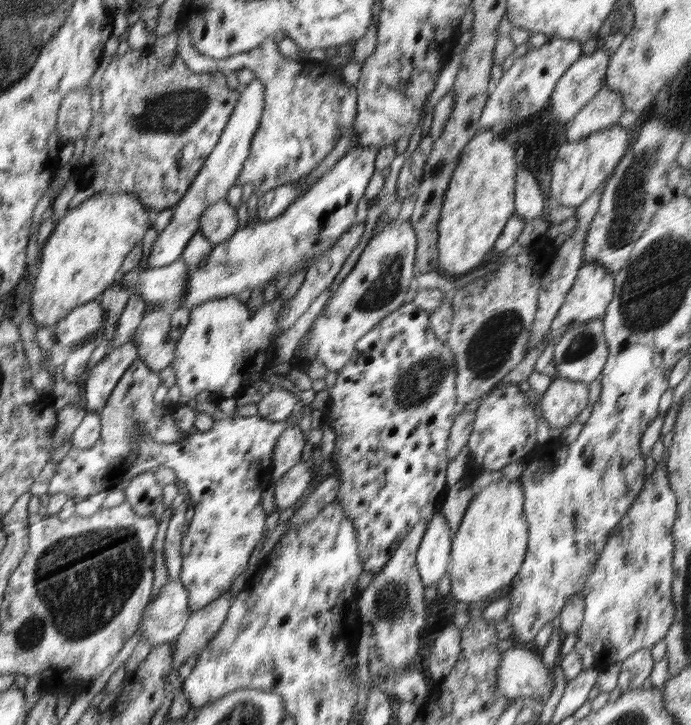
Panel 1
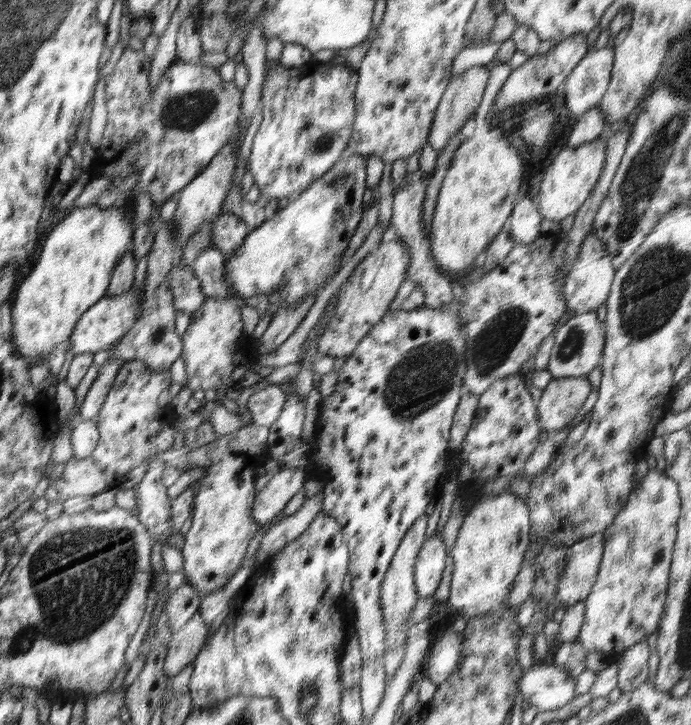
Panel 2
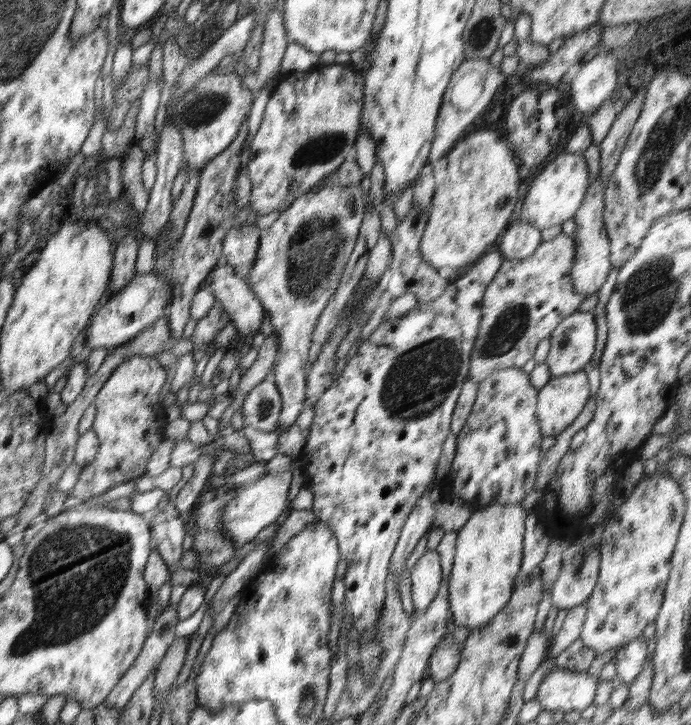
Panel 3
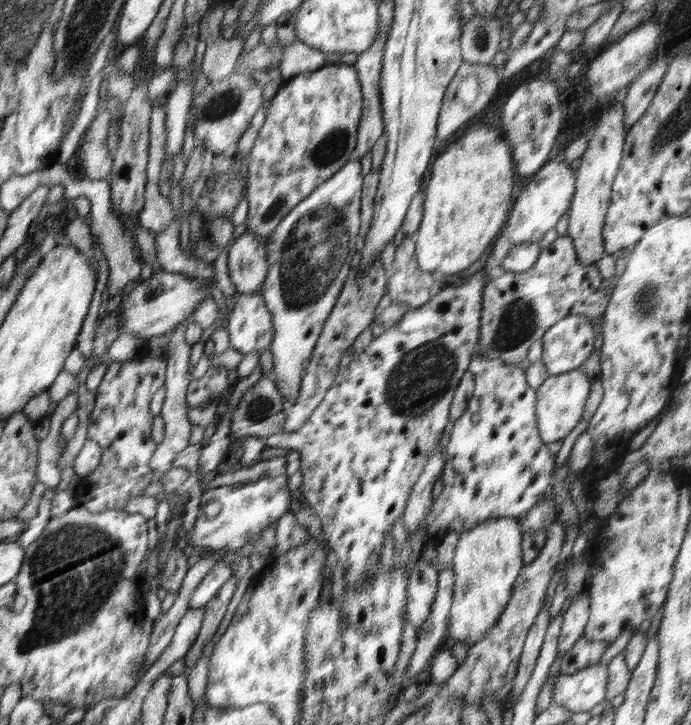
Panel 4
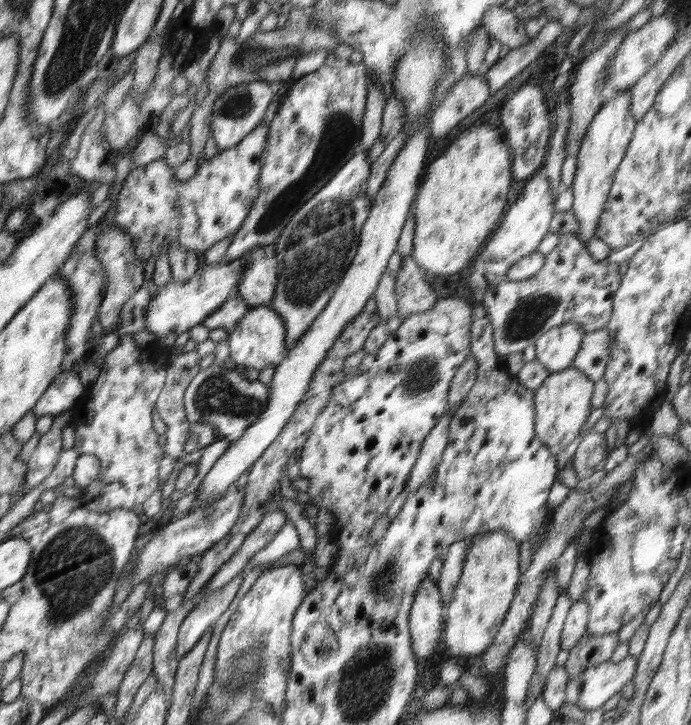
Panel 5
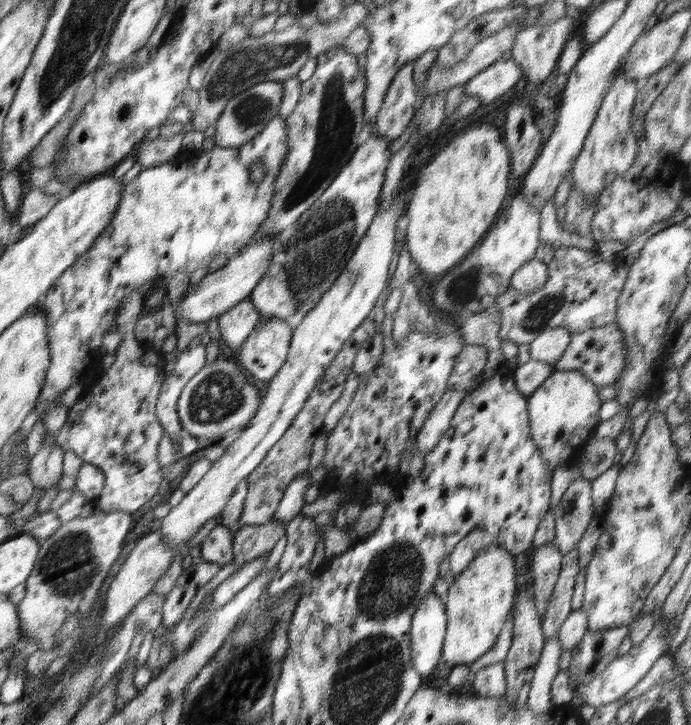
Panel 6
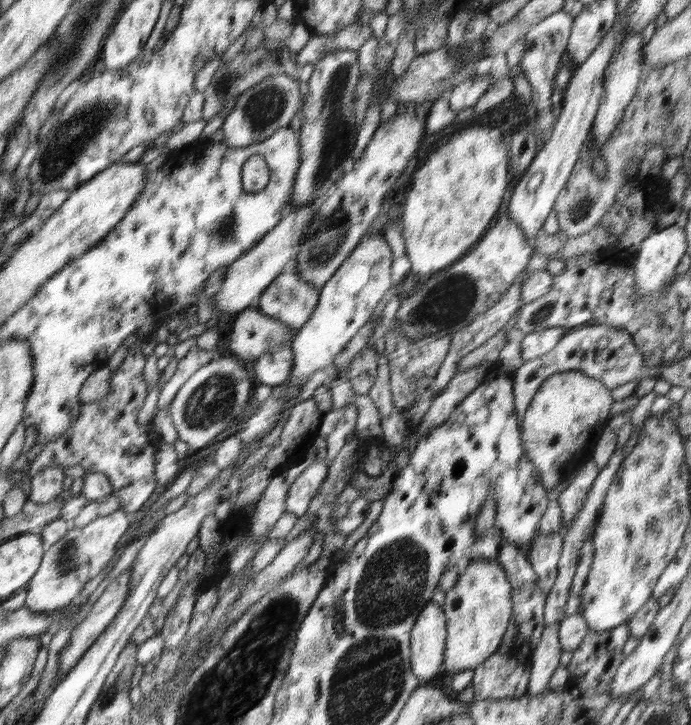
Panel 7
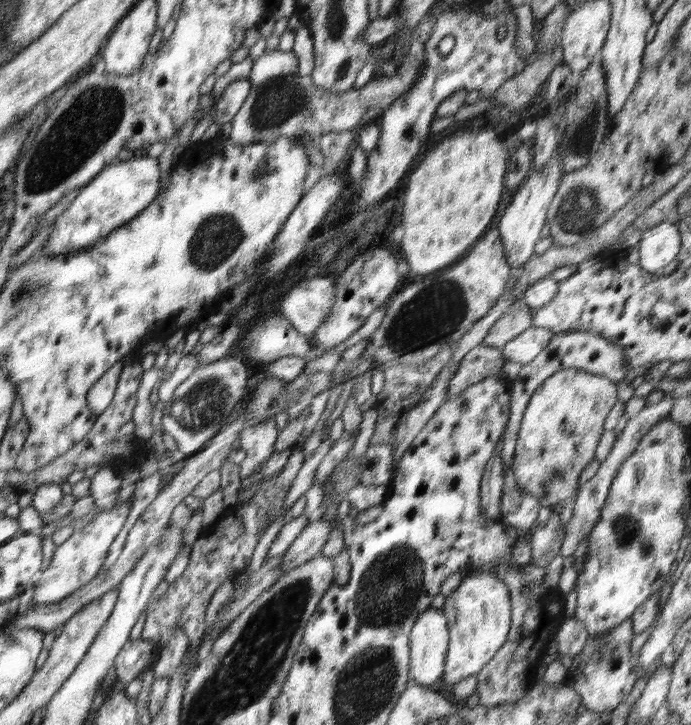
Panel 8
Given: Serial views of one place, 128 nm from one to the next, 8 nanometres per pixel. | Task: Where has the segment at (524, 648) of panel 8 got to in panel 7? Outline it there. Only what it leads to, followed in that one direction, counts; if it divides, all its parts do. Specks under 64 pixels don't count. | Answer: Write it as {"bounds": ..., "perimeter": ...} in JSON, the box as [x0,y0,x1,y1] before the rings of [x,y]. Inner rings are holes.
{"bounds":[471,646,532,700],"perimeter":[[[516,646],[512,647],[508,653],[494,653],[490,655],[480,666],[474,669],[473,680],[471,687],[474,688],[474,699],[476,700],[502,700],[506,698],[520,698],[524,693],[527,693],[529,684],[529,673],[527,669],[530,667],[532,656],[520,658],[516,654]]]}

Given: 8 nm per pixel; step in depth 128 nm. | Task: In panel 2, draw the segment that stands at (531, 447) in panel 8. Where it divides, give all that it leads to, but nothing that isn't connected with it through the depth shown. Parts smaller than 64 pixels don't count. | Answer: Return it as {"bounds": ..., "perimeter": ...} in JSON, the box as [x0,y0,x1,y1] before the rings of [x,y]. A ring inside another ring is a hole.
{"bounds":[537,377,592,434],"perimeter":[[[566,377],[552,379],[543,388],[540,403],[537,404],[540,429],[549,434],[562,431],[569,425],[584,405],[592,387],[587,377]]]}

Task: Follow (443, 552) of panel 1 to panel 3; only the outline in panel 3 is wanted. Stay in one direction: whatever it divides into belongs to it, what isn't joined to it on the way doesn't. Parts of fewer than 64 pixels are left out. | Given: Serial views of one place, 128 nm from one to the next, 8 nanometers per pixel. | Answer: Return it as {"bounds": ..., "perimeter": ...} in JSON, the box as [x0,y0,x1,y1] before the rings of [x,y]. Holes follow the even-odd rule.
{"bounds":[411,550,442,615],"perimeter":[[[426,550],[411,569],[412,604],[417,615],[434,600],[442,580],[440,555],[437,551]]]}

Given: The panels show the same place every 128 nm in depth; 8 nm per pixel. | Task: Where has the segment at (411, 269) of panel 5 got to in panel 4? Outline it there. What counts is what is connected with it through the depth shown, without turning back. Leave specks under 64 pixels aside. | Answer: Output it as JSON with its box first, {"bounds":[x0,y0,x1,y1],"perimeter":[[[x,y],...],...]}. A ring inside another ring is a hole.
{"bounds":[389,233,442,310],"perimeter":[[[417,233],[404,237],[404,240],[395,250],[395,257],[392,261],[394,269],[389,280],[389,294],[394,303],[402,302],[408,305],[409,310],[414,310],[424,306],[434,295],[441,291],[442,282],[436,282],[432,279],[432,273],[423,271],[419,268],[415,257],[415,238]]]}

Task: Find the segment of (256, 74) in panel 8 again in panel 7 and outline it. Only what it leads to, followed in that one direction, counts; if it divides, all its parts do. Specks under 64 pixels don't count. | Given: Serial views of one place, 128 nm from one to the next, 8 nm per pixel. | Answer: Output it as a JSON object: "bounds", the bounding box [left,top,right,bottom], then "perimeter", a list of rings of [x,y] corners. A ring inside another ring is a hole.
{"bounds":[291,22,373,69],"perimeter":[[[356,22],[329,36],[311,36],[307,44],[298,52],[291,53],[292,61],[299,69],[307,63],[314,64],[332,49],[350,49],[358,51],[359,48],[373,36],[370,25],[361,25]]]}

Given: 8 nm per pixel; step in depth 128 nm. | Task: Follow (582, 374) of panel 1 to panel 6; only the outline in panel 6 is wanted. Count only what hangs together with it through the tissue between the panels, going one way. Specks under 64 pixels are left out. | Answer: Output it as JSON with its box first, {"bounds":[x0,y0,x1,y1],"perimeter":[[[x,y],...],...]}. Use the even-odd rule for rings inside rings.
{"bounds":[530,326,573,365],"perimeter":[[[565,326],[554,329],[543,329],[530,342],[530,359],[544,361],[553,365],[571,343],[573,333]]]}

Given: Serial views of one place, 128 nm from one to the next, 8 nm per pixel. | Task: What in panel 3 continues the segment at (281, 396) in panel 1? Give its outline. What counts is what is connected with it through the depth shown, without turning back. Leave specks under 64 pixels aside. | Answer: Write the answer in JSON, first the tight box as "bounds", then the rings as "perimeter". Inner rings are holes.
{"bounds":[242,372,281,432],"perimeter":[[[271,372],[247,395],[242,406],[244,424],[264,432],[275,432],[281,412],[281,394]]]}

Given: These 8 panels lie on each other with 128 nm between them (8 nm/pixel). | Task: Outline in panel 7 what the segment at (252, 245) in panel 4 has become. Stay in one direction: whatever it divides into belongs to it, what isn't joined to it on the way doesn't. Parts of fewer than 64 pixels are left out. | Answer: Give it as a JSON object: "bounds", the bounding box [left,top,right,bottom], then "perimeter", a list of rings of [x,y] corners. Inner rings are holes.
{"bounds":[255,258,320,330],"perimeter":[[[291,258],[284,270],[259,296],[255,307],[294,330],[305,326],[318,304],[320,289],[303,281],[296,270],[296,260]]]}

